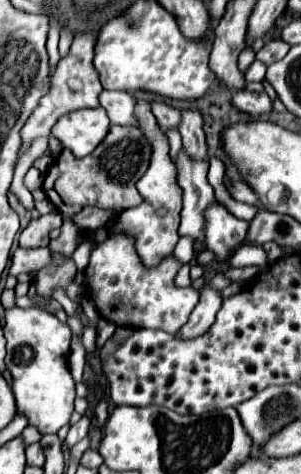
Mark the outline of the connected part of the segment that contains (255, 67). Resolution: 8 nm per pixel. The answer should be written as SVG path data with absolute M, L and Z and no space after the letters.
M255 60L255 62L251 64L251 68L245 72L245 80L247 80L247 82L261 82L261 80L265 78L265 72L267 72L267 66L265 66L263 62Z

